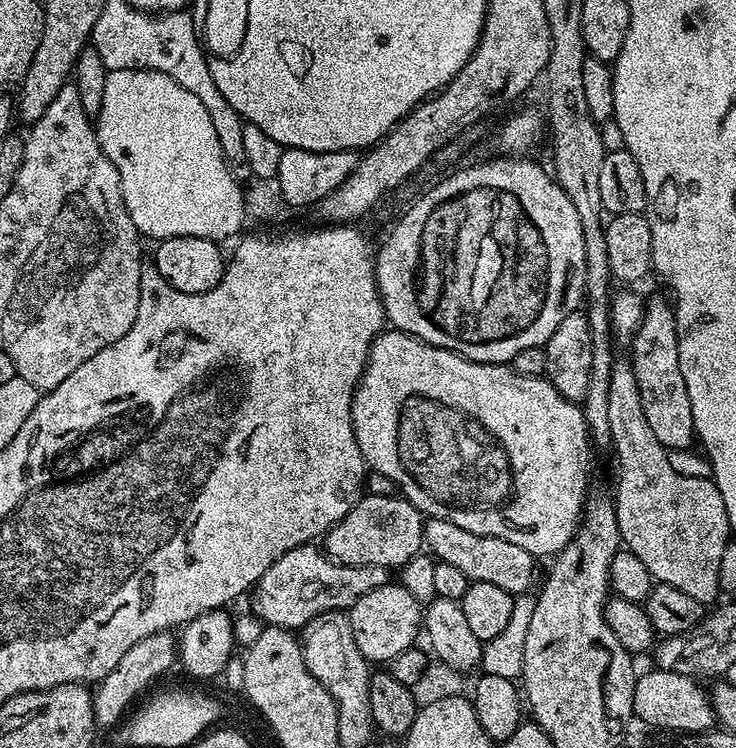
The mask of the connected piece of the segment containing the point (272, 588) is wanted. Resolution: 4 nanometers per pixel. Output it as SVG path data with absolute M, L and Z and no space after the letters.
M315 543L303 544L294 550L286 550L266 574L254 585L254 611L265 625L273 628L287 628L289 630L303 629L305 624L309 624L316 616L321 616L324 612L334 612L337 610L347 610L362 598L362 594L370 594L378 586L389 583L389 569L381 564L371 564L370 566L350 566L349 564L339 564L333 560L323 547Z

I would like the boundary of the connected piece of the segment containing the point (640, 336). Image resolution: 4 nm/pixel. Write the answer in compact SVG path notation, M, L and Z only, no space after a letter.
M649 299L644 306L644 317L640 328L630 345L630 359L634 378L638 378L638 394L642 394L642 410L646 410L646 418L658 442L666 449L691 449L696 440L694 430L694 414L690 410L690 394L686 394L686 382L682 378L682 370L678 362L678 338L676 337L676 313L673 305L664 300Z

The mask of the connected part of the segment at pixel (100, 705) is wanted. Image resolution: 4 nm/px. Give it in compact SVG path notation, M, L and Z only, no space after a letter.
M171 631L159 632L150 634L150 638L142 638L142 642L134 642L134 646L130 646L130 650L126 650L126 654L122 654L122 662L118 662L118 666L114 666L114 670L110 670L110 674L106 674L106 678L99 681L94 688L92 705L97 725L101 729L108 727L111 729L113 726L119 725L125 719L129 709L149 691L147 688L172 663L173 665L177 663L177 643L177 637Z

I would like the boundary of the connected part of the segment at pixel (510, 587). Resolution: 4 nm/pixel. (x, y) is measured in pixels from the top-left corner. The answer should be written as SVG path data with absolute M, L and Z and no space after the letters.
M432 518L425 523L424 542L427 551L439 563L449 564L462 570L462 574L466 574L469 582L490 582L493 586L506 590L513 598L531 593L537 587L537 557L522 550L522 546L514 546L514 542L506 542L506 538L470 534L470 530L462 530L462 526L454 526L454 522Z

